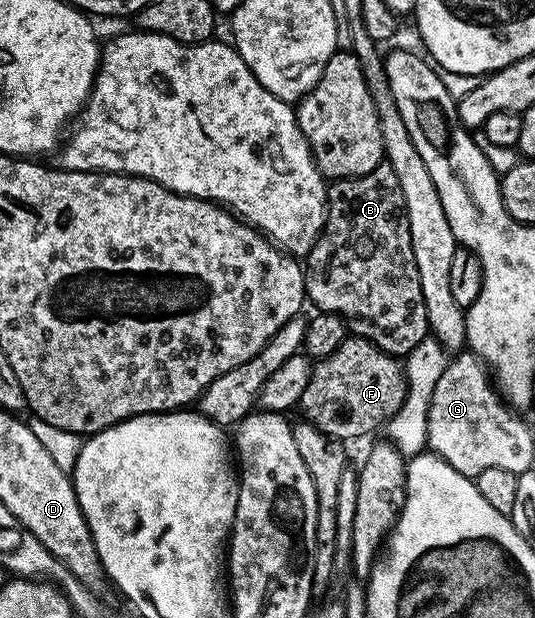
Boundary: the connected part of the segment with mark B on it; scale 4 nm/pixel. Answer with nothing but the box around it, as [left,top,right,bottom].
[304,163,430,355]

